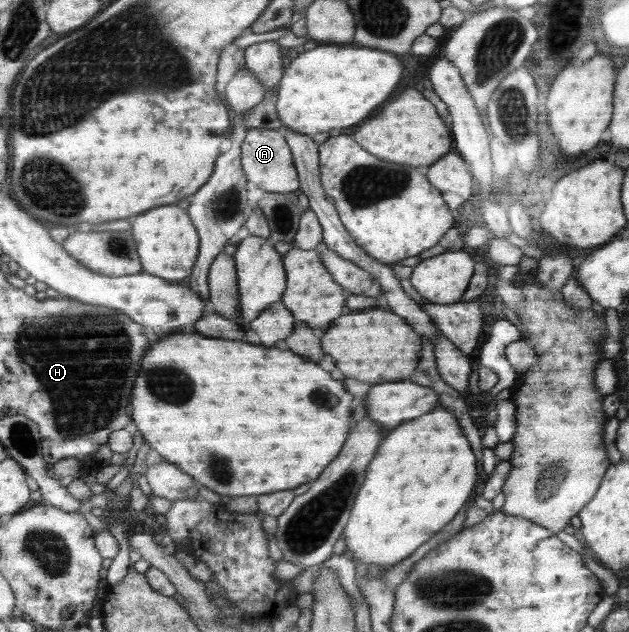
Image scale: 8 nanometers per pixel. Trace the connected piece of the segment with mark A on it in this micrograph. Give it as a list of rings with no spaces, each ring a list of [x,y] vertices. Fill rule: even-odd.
[[[251,128],[241,146],[241,165],[247,182],[251,182],[266,193],[294,192],[298,190],[298,173],[292,162],[293,151],[285,135],[272,129]]]

